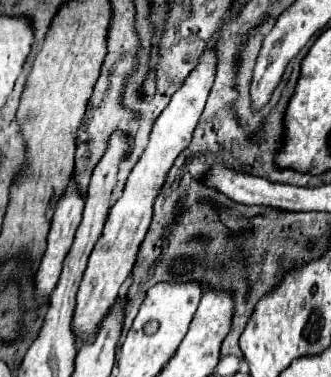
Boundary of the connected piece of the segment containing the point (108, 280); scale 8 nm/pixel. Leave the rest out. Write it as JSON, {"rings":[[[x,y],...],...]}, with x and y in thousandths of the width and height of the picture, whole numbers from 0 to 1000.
{"rings":[[[631,114],[625,135],[607,151],[607,167],[589,178],[589,188],[553,220],[553,231],[517,257],[517,273],[498,284],[498,294],[468,321],[456,358],[450,358],[450,385],[432,401],[414,438],[402,443],[402,454],[390,459],[372,517],[353,528],[353,538],[341,544],[341,554],[323,576],[317,607],[311,607],[293,650],[281,655],[281,671],[269,682],[269,708],[257,714],[245,761],[233,772],[233,809],[227,809],[227,830],[221,830],[221,883],[245,915],[275,910],[293,894],[305,851],[323,841],[323,830],[353,804],[353,793],[366,793],[372,751],[396,729],[420,650],[438,634],[438,618],[456,592],[462,533],[468,533],[486,491],[498,485],[498,464],[517,448],[523,427],[571,385],[583,342],[613,300],[625,252],[631,252],[644,210],[650,210],[650,167],[656,167],[650,119]]]}

